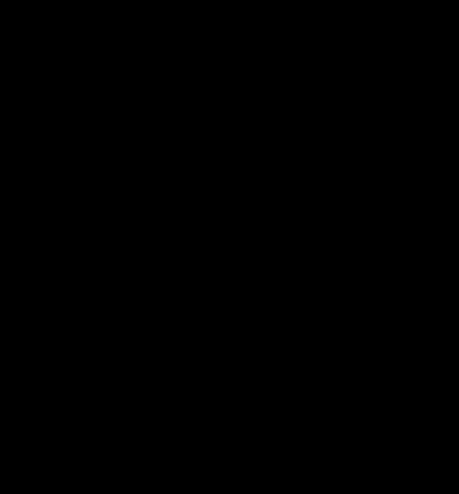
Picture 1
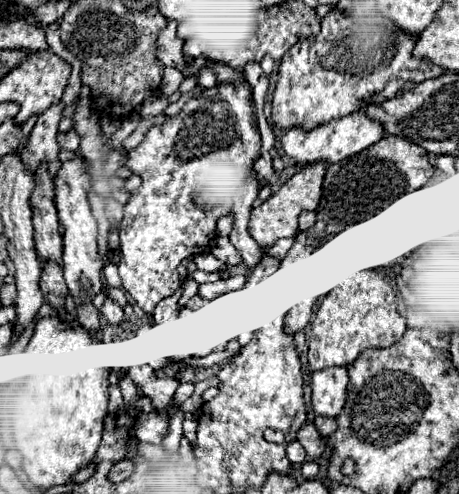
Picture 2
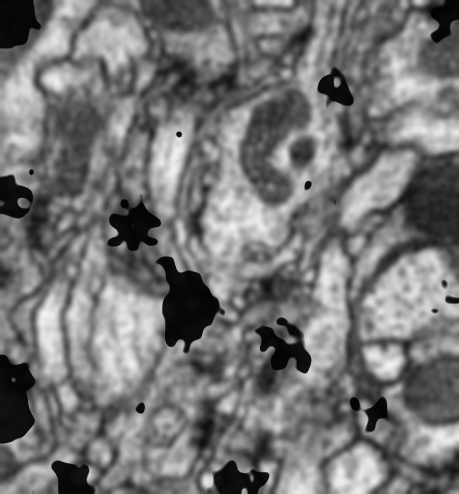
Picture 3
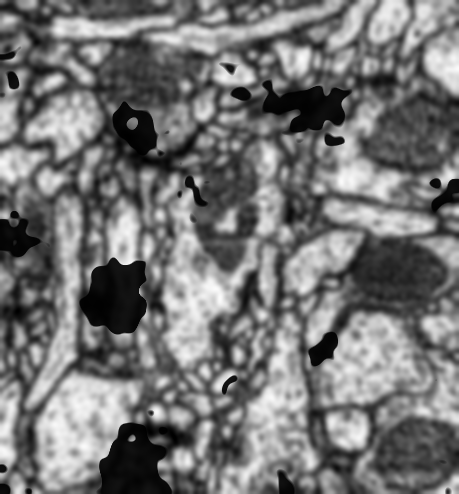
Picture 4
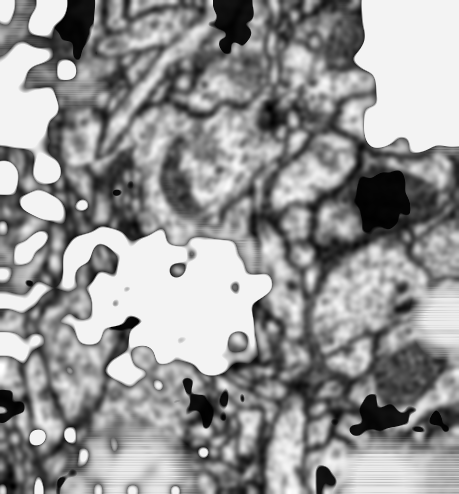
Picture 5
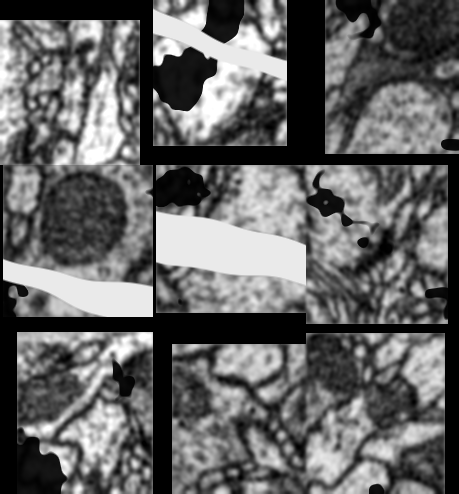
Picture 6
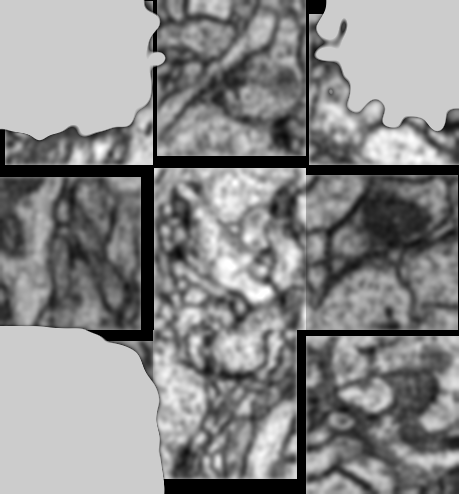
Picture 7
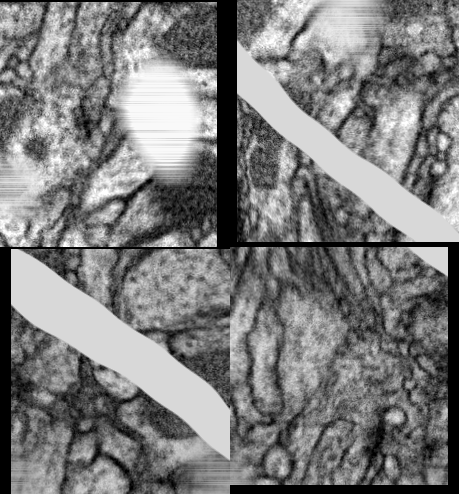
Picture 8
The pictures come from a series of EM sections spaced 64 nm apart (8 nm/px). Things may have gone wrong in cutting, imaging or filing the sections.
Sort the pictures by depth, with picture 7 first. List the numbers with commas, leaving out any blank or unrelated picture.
7, 5, 8, 3, 4, 2, 6

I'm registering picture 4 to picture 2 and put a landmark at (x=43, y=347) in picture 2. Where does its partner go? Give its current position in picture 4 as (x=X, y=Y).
(x=66, y=404)

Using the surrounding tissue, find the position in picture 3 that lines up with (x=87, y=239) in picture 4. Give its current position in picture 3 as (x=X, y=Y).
(x=129, y=155)

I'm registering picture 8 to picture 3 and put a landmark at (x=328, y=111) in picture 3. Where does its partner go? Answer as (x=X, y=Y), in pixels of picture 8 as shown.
(x=62, y=105)

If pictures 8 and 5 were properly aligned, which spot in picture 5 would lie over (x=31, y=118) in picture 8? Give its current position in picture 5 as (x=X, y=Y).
(x=213, y=125)

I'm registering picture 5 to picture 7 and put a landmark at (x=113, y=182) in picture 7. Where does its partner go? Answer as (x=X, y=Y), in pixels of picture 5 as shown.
(x=70, y=153)

